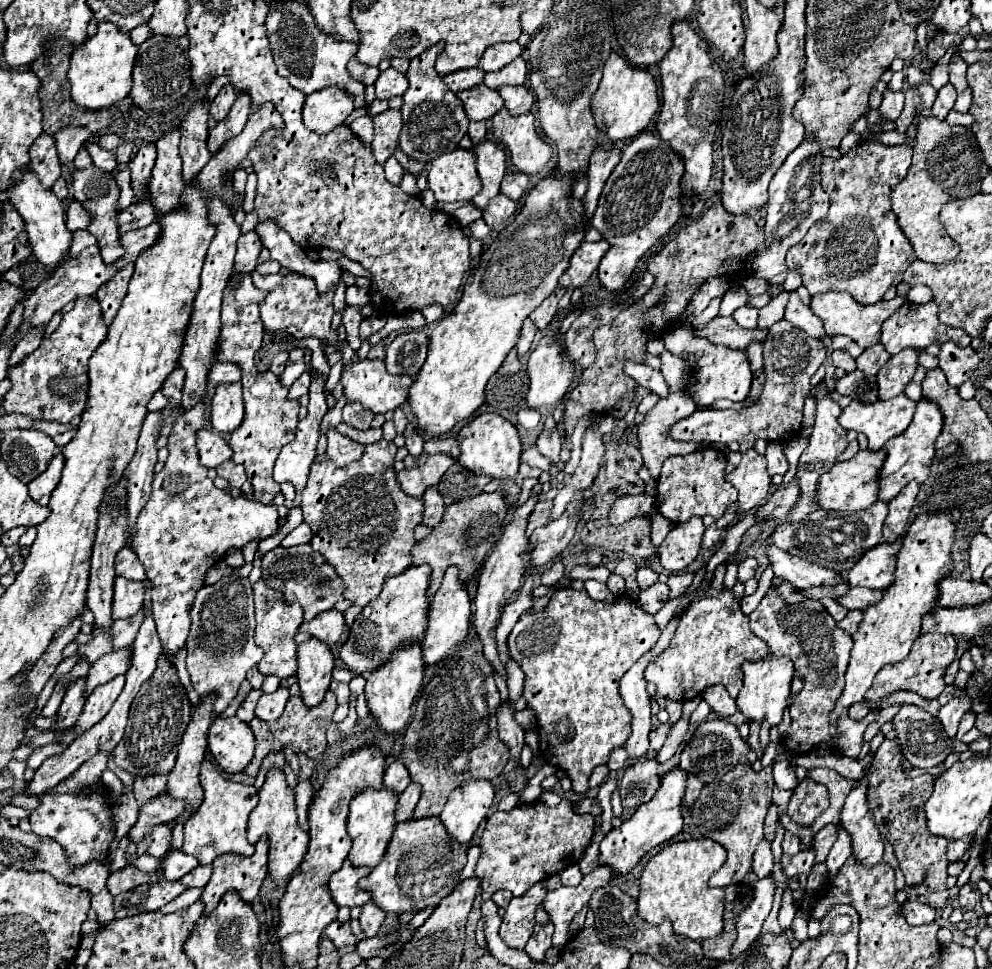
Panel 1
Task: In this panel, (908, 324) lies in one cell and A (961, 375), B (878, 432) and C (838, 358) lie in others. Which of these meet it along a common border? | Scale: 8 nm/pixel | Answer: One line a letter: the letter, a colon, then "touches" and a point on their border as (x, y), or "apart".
A: touches (947, 341)
B: apart
C: apart

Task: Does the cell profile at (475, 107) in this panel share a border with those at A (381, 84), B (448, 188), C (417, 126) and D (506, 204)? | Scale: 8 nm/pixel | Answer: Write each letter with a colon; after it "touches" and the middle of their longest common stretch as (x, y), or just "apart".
A: apart
B: apart
C: touches (463, 107)
D: apart

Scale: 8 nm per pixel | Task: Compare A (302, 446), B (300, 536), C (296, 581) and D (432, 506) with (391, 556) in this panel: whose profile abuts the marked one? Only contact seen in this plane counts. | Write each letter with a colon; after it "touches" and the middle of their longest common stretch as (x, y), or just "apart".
A: touches (305, 484)
B: touches (310, 530)
C: touches (331, 567)
D: touches (423, 510)

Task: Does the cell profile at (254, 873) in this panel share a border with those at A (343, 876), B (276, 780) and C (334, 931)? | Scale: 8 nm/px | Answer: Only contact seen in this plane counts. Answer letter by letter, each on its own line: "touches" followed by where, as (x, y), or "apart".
A: apart
B: touches (268, 851)
C: apart

